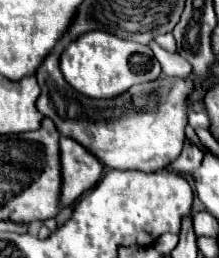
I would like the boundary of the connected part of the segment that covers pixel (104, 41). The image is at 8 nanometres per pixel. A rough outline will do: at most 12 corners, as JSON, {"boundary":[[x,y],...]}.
{"boundary":[[105,31],[73,39],[59,69],[91,99],[161,73],[149,45]]}

